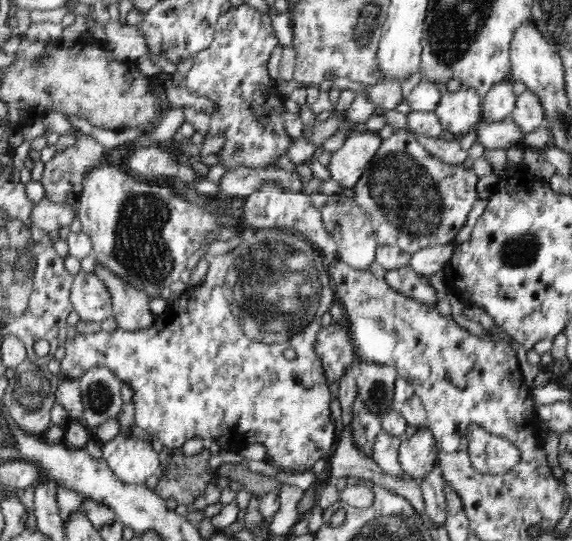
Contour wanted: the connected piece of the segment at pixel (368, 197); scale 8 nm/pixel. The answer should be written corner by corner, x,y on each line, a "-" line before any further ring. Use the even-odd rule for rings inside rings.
395,131
388,139
381,141
380,147
376,152
373,161
368,165
366,171
363,173
359,183
354,189
354,201
368,214
368,217
372,220
372,227
374,230
374,237
378,244
398,246
406,253
416,253
419,249
429,248
430,246
454,244
454,239
460,228
466,222
469,211
474,205
474,201
478,201
478,182
481,178
478,178
478,173
474,172
473,166
471,169
466,169
466,165
451,165
442,161
441,158
437,158
431,153
426,151
426,148
416,140
414,132
408,131

